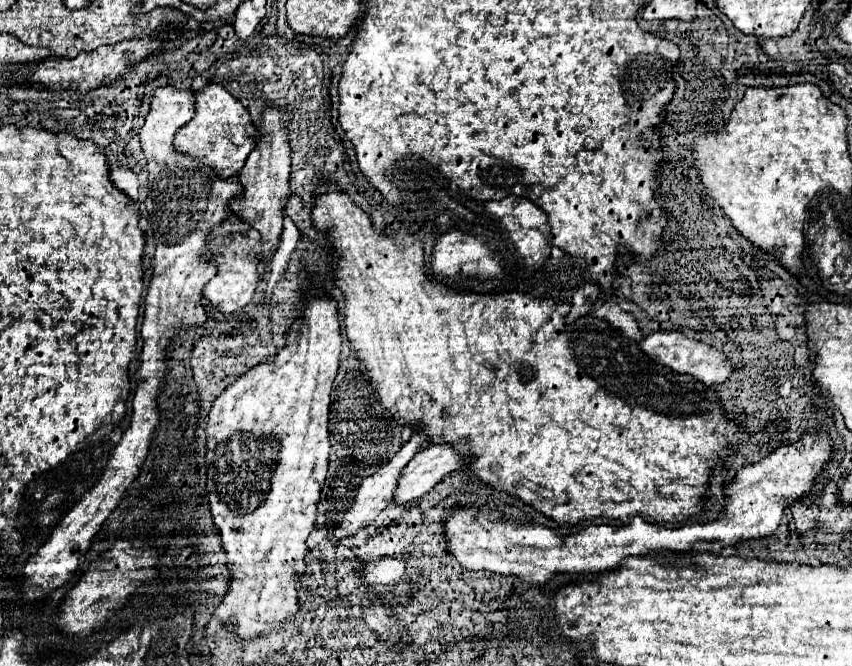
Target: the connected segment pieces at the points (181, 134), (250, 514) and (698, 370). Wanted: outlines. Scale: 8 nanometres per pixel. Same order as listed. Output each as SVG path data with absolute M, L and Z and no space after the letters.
M209 83L205 89L195 93L195 117L175 133L175 149L201 159L205 165L213 167L221 179L229 179L241 171L247 155L251 153L251 149L255 149L255 135L257 135L257 129L247 109L223 85Z
M309 283L309 287L305 289L305 309L303 309L303 319L295 319L289 333L287 333L287 341L283 345L283 349L275 355L275 357L267 357L261 365L255 365L253 369L249 369L247 373L243 373L233 385L229 385L215 401L213 407L209 411L209 421L207 421L207 487L213 491L213 499L209 499L211 505L211 513L213 513L213 521L215 527L223 539L223 549L227 551L227 567L231 573L231 585L227 595L223 597L221 605L215 609L205 635L215 635L223 625L233 623L237 629L237 637L241 639L251 639L257 635L263 635L271 629L275 629L281 621L285 621L287 617L297 613L297 579L299 575L305 571L305 555L307 555L307 537L311 533L311 529L315 527L315 511L317 511L317 503L321 497L321 489L327 477L327 465L329 465L329 405L331 405L331 387L337 375L337 367L339 367L339 355L341 355L341 323L339 323L339 307L337 301L327 297L315 283Z
M653 331L639 341L639 349L653 363L665 365L667 369L673 369L675 373L689 373L691 377L695 377L697 381L703 381L707 385L723 383L733 371L733 365L727 361L727 357L723 353L717 353L717 349L713 349L701 341L685 337L681 331Z

